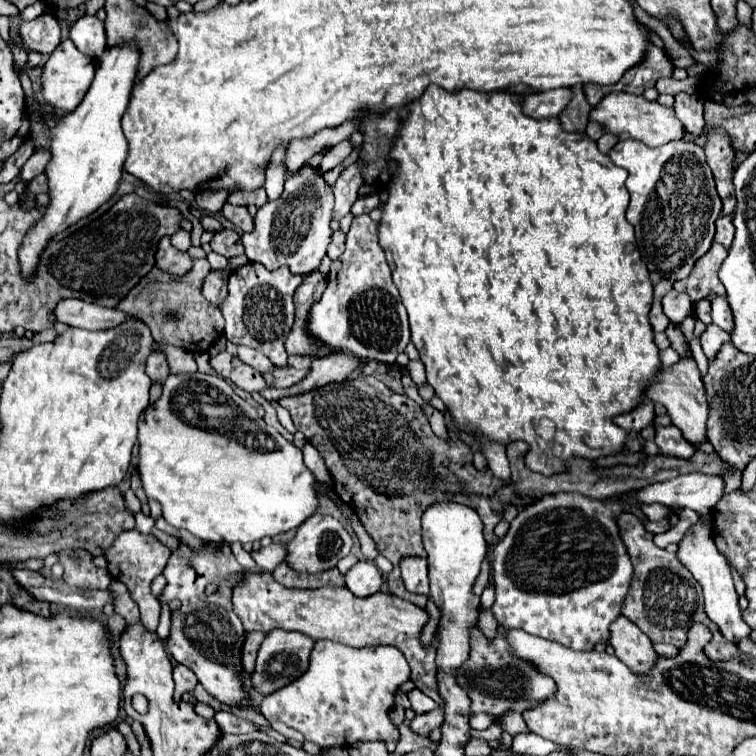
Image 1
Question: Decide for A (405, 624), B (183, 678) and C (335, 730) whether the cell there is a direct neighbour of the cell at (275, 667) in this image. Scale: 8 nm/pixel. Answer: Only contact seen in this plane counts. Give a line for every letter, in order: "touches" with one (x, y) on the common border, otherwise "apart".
A: touches (292, 631)
B: apart
C: touches (294, 679)

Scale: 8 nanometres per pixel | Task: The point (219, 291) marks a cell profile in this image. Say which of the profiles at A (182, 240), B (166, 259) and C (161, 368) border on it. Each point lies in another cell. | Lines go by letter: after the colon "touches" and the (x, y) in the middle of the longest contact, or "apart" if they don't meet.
A: apart
B: apart
C: apart

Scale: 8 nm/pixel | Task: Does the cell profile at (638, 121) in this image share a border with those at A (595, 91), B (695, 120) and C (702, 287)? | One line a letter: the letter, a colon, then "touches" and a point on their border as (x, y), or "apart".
A: touches (602, 98)
B: touches (679, 119)
C: apart

